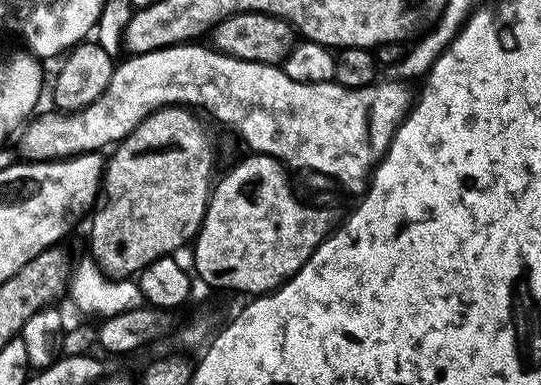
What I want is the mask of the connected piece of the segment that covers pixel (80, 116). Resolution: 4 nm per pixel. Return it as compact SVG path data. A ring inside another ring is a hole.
M188 41L140 55L128 54L124 63L115 63L115 72L109 85L101 93L101 97L97 97L97 101L93 101L88 107L70 113L50 109L44 115L36 114L18 136L18 154L27 161L50 161L68 159L70 155L81 155L85 151L102 152L103 147L110 148L119 143L134 127L141 125L145 117L162 107L204 107L217 122L232 127L243 138L247 149L254 154L273 157L291 169L300 167L303 171L316 171L317 174L340 183L345 190L359 193L366 188L368 176L375 170L375 164L387 151L395 130L411 109L413 95L407 92L408 84L403 81L376 81L367 87L346 87L334 81L293 81L284 73L282 66L245 61L221 53L214 46L202 47L201 44L199 41Z

